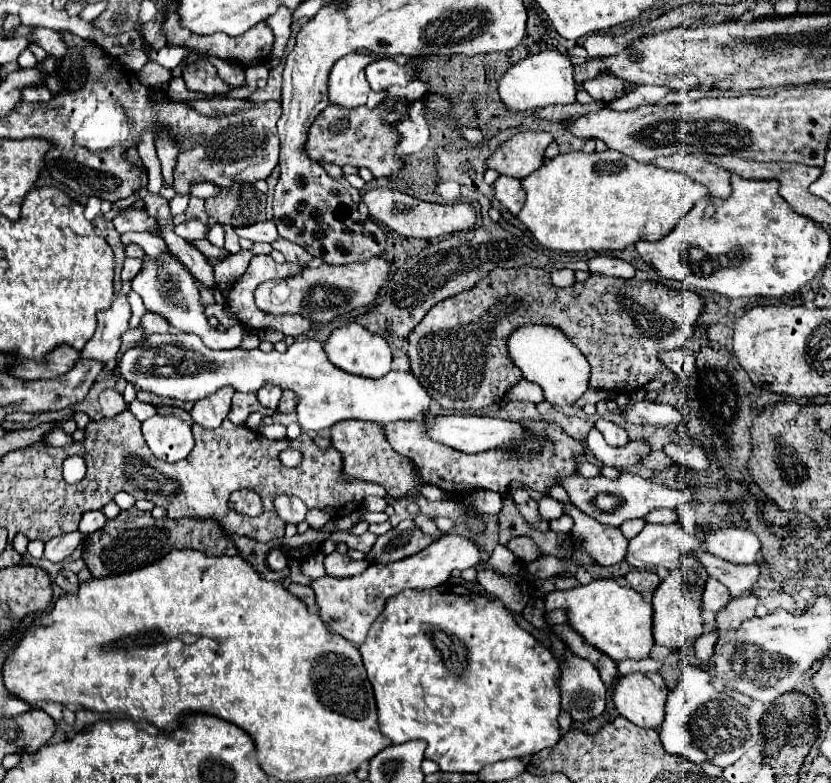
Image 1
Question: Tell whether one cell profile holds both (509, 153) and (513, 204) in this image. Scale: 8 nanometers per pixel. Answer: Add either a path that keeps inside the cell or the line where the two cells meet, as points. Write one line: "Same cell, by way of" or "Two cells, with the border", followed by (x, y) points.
Two cells, with the border (501, 175), (516, 177), (517, 179), (521, 180)

